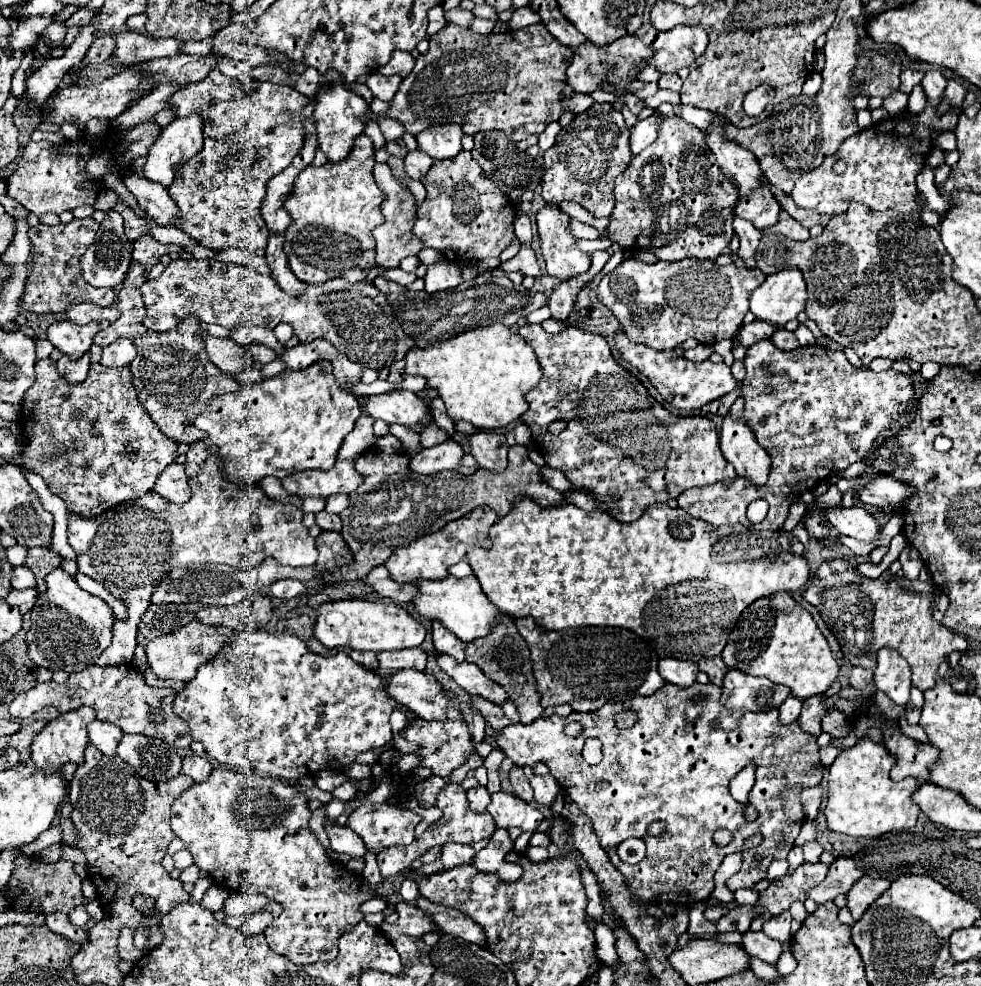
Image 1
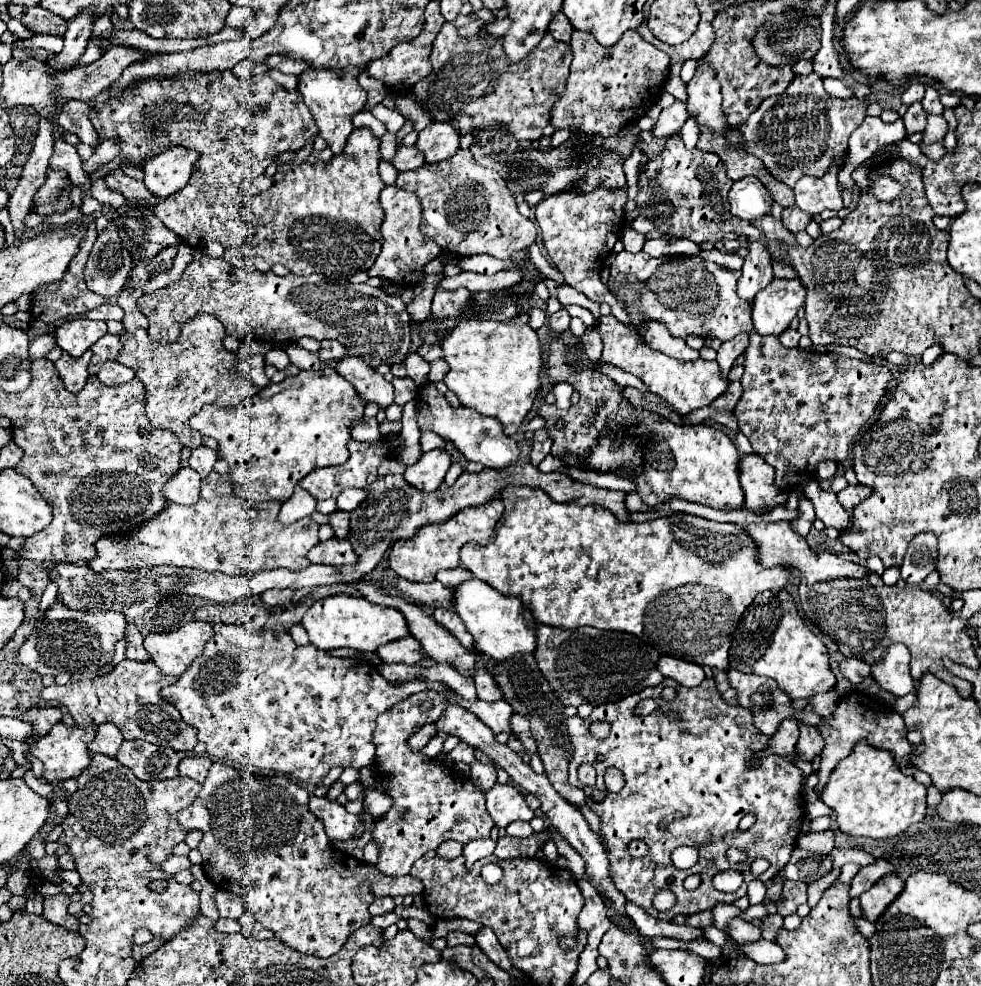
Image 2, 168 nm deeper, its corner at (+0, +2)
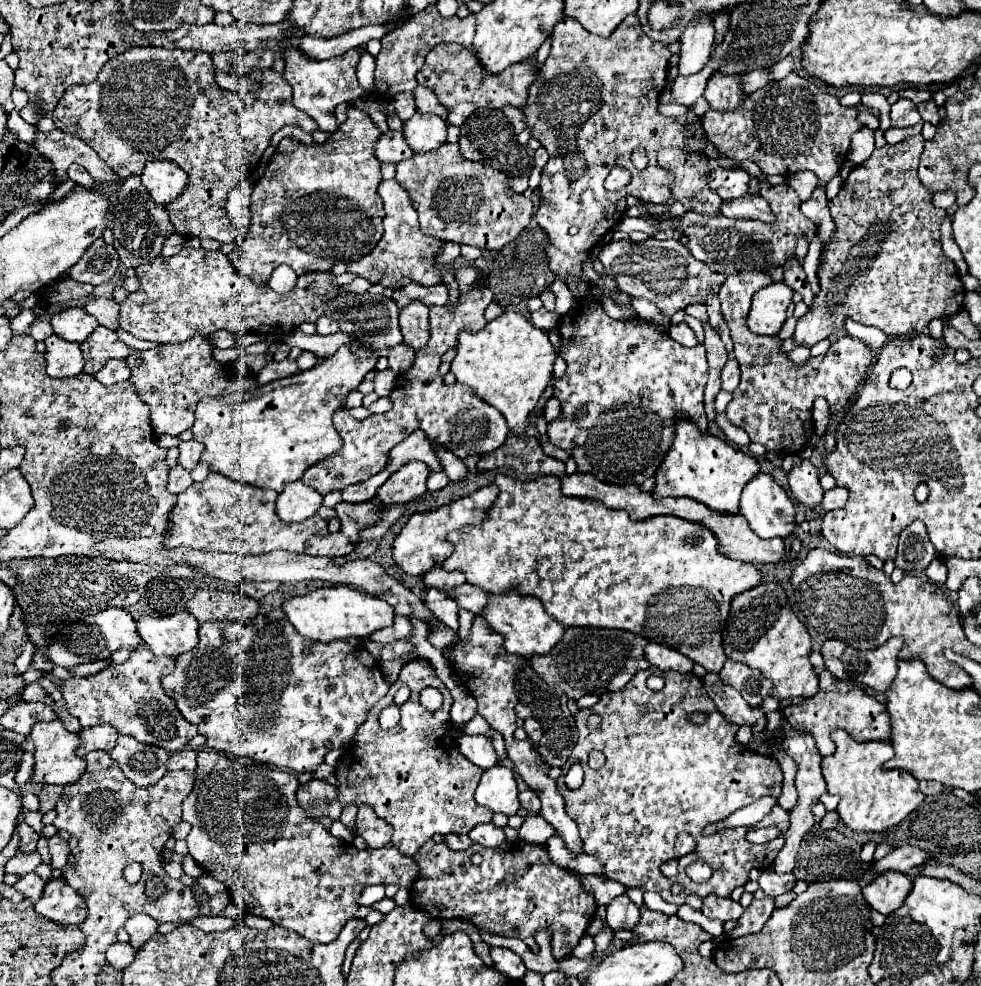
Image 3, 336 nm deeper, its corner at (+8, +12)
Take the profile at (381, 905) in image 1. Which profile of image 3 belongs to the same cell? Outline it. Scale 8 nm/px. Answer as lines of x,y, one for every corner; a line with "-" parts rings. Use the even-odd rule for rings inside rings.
370,885
370,887
366,887
366,889
362,891
358,903
360,903
362,907
370,907
370,905
374,905
374,903
380,901
380,899
384,899
384,887
382,887
382,885

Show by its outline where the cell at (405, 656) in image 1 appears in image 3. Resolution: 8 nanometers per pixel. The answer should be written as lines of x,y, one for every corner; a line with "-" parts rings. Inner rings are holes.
396,617
394,623
386,629
378,629
370,635
372,641
378,641
378,643
392,643
392,641
398,641
398,639
406,639
412,631
412,623
408,617

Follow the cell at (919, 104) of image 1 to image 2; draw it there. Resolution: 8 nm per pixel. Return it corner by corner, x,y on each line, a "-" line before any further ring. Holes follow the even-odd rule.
912,103
908,107
908,111
904,113
904,127
906,127
906,133
916,133
916,131
924,131
926,127
926,111
922,107
922,103

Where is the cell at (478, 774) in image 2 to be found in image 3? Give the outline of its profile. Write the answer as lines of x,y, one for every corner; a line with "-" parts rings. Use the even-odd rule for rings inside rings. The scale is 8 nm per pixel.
462,735
458,739
458,747
468,761
472,761
474,765
482,769
490,769
498,765
496,751
492,747
492,739
486,735

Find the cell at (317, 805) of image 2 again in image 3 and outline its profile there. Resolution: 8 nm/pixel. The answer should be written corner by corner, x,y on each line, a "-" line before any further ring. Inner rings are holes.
312,779
310,783
300,785
296,801
308,817
330,817
332,821
340,819
342,805
338,801
338,791
328,781

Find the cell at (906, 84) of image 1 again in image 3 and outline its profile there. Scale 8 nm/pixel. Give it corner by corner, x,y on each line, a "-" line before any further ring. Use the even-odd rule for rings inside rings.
906,87
906,89
900,89
898,93
900,93
900,97
906,97
910,101
914,101
916,105
932,99
932,93
928,89
920,89
920,87

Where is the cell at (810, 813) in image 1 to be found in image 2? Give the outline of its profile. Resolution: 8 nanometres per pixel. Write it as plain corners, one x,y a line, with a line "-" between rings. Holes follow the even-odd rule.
848,693
840,699
836,711
832,713
832,717
828,717
828,725
826,727
818,727
822,737
824,737
824,751
822,751
822,759
820,759
820,769
818,769
818,785
814,787
816,793
820,793
826,783
828,783
828,777
834,769
834,765
838,761
842,761
844,757
850,755
852,747
860,741
860,739
866,739
872,747
878,747
878,749
886,749
890,753
896,755
896,761
900,763
902,757
910,755
914,751
914,745
906,739
906,725
904,725
904,719
900,713
892,711
892,707
876,701
876,699
870,699
870,695
864,695
864,693

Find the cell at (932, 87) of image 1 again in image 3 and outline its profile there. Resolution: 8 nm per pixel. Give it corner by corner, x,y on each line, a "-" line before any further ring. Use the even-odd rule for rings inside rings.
926,101
926,103
920,103
918,105
918,111
922,115
922,119
926,123
932,123
932,125
938,125
940,123
940,115
938,115
938,107
934,101

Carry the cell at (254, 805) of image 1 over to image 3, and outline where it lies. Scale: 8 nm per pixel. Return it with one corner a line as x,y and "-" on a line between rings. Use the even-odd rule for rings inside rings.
198,751
194,777
194,789
182,803
182,817
192,825
186,837
190,855
208,875
214,875
226,885
226,891
236,903
242,903
242,907
258,917
270,919
274,925
296,931
312,943
330,943
338,937
346,921
358,911
356,901
366,885
394,883
410,889
418,877
418,863
414,857
402,857
392,845
358,851
352,843
332,837
328,829
310,819
296,803
300,783
292,773
268,769
254,761
228,759
216,751

